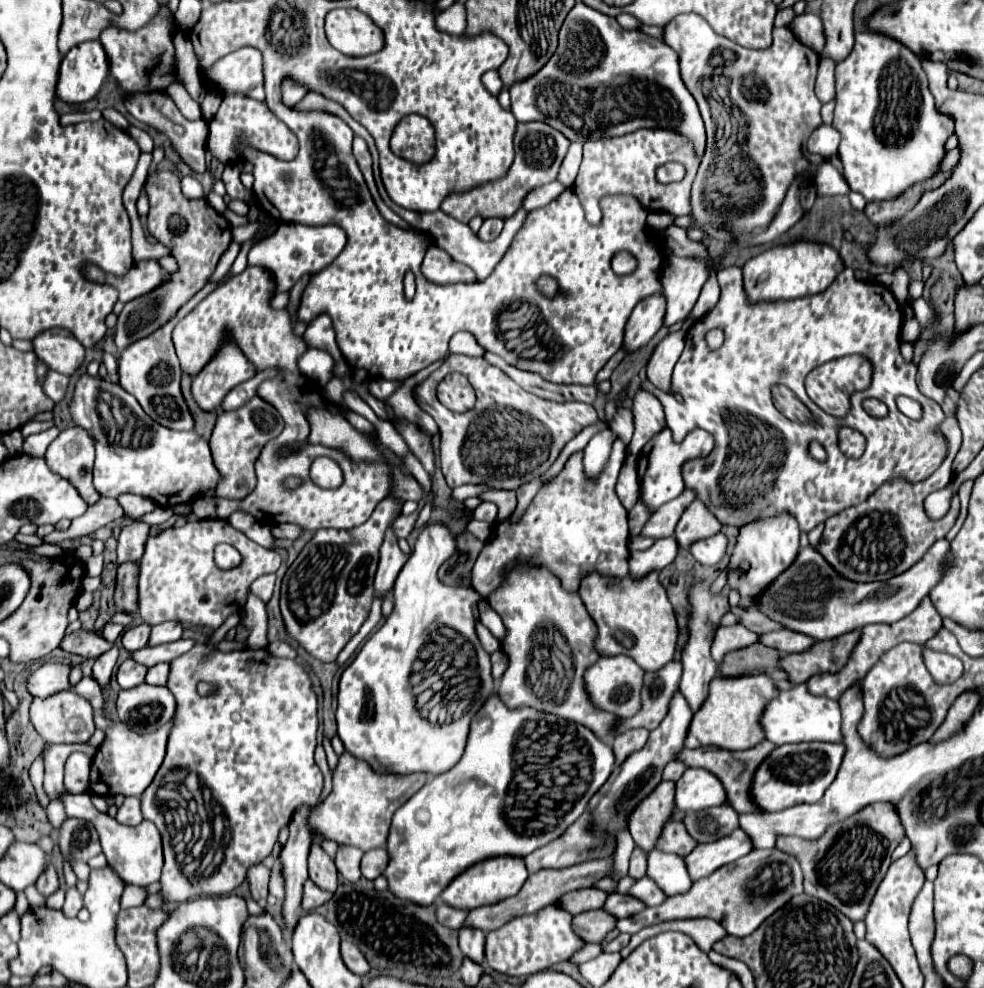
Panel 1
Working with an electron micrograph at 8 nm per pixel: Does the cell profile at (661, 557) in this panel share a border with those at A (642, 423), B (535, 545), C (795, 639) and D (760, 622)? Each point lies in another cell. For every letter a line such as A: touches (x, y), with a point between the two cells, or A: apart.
A: apart
B: touches (628, 564)
C: apart
D: apart

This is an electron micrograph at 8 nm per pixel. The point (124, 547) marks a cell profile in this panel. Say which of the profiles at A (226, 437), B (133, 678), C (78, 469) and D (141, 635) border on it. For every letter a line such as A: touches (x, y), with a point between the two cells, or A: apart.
A: apart
B: apart
C: apart
D: apart

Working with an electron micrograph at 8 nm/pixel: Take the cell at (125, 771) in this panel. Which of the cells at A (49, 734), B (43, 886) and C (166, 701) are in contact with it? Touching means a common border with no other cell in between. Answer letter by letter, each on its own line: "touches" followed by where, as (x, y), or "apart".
A: touches (94, 721)
B: apart
C: touches (143, 733)

